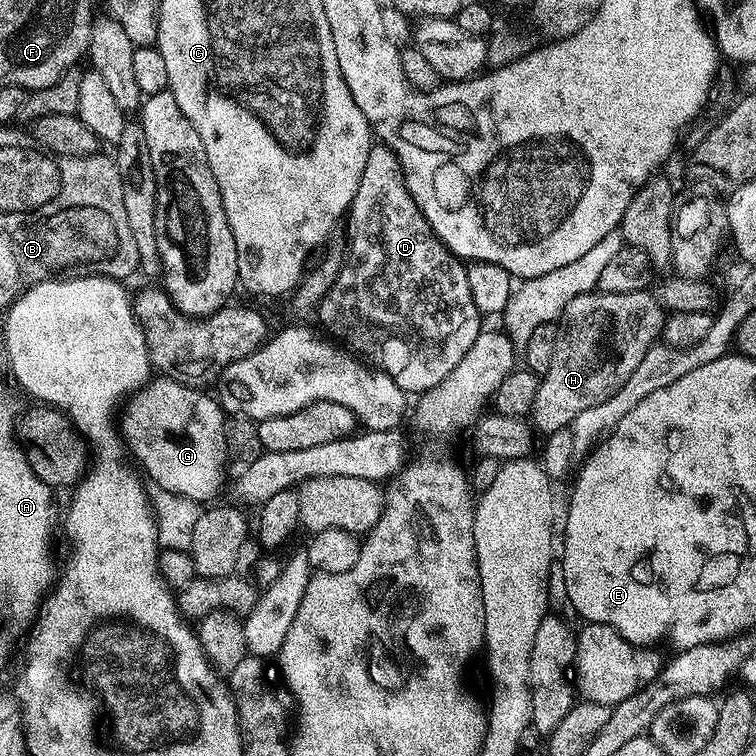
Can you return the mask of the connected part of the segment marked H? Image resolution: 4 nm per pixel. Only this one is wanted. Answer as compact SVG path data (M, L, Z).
M641 290L632 293L585 294L574 298L564 313L558 317L558 338L554 359L550 361L550 370L542 373L542 379L536 386L536 397L530 418L537 429L544 428L545 433L568 428L572 420L582 410L606 402L614 390L622 390L622 382L634 374L638 362L661 339L666 321L666 308L659 299L651 296L651 291Z

